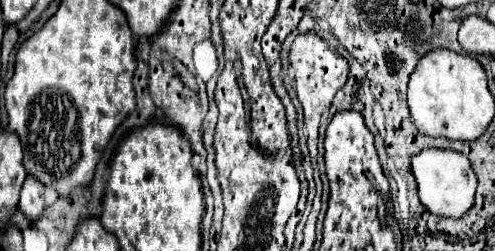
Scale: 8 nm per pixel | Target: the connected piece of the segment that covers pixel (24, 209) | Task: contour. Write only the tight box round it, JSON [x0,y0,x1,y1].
[20,176,44,222]

